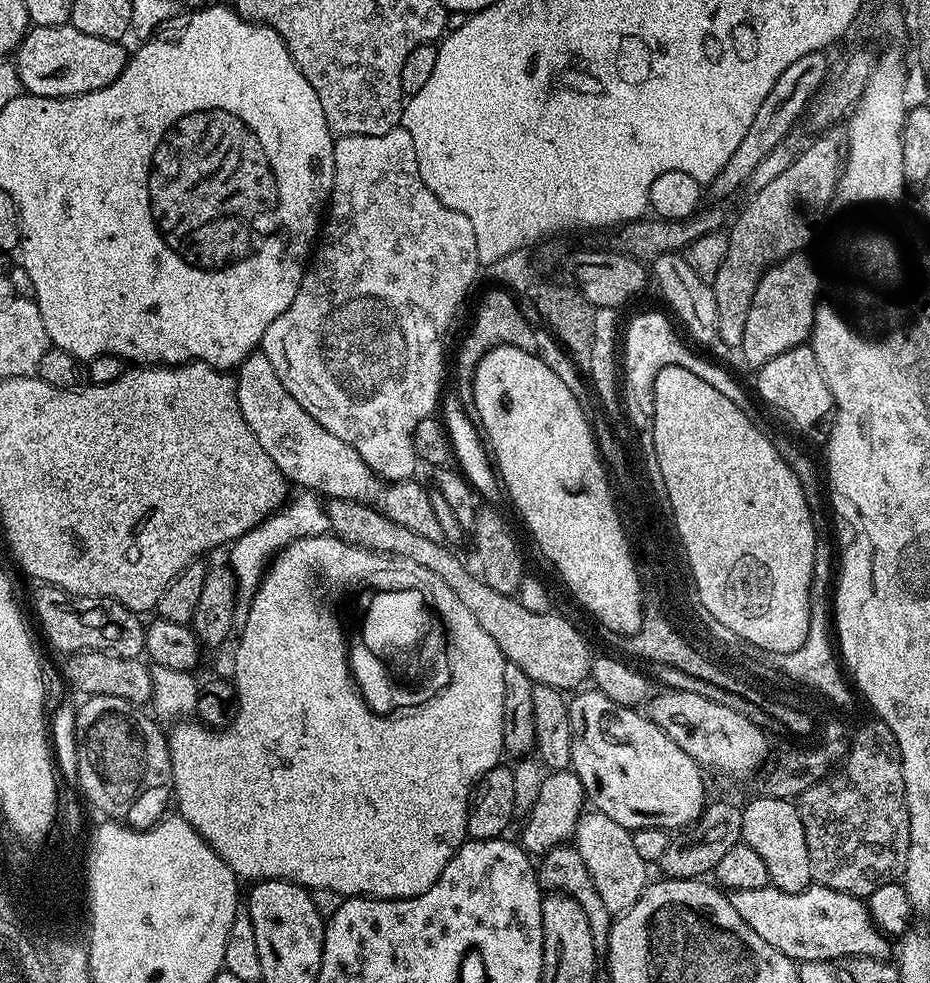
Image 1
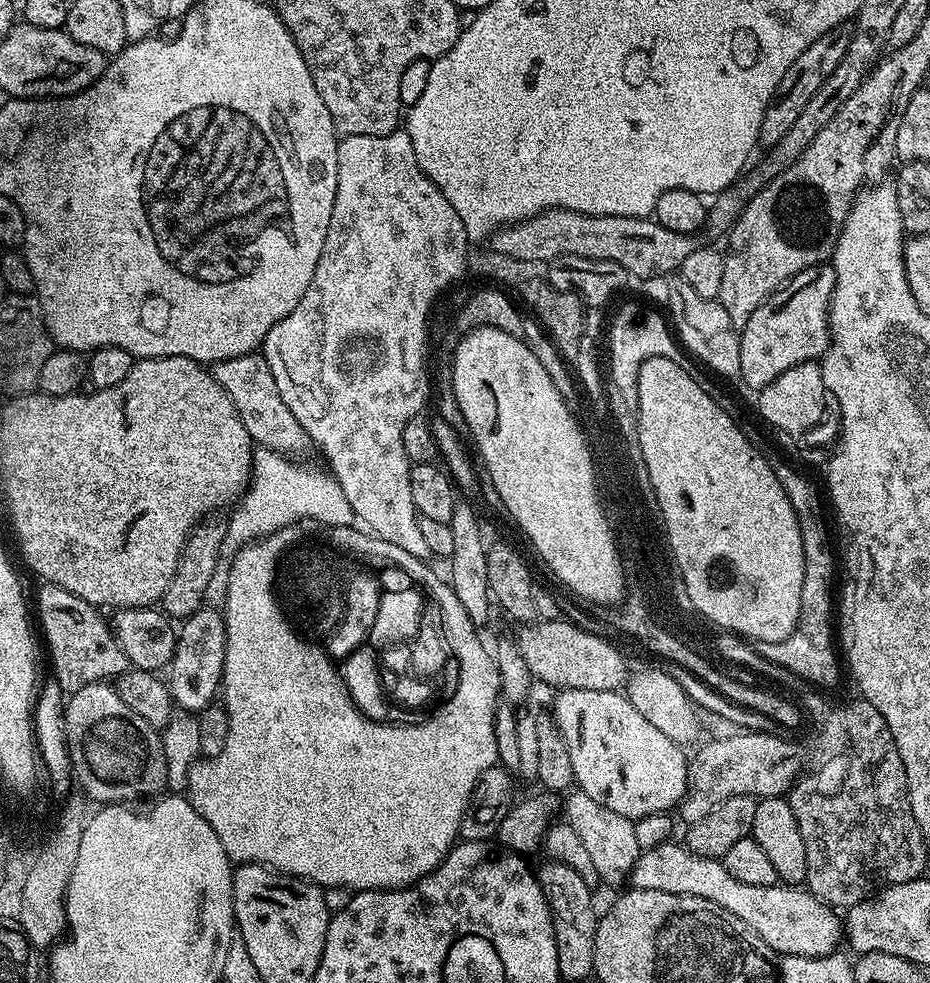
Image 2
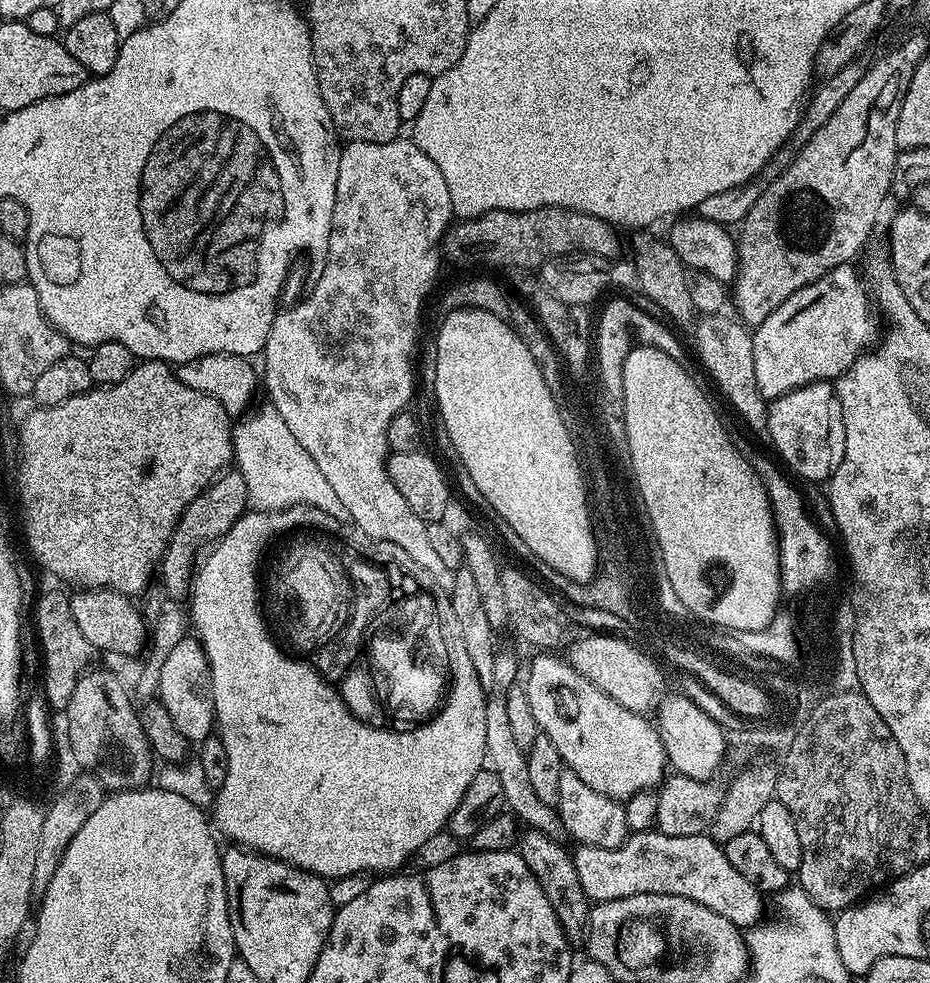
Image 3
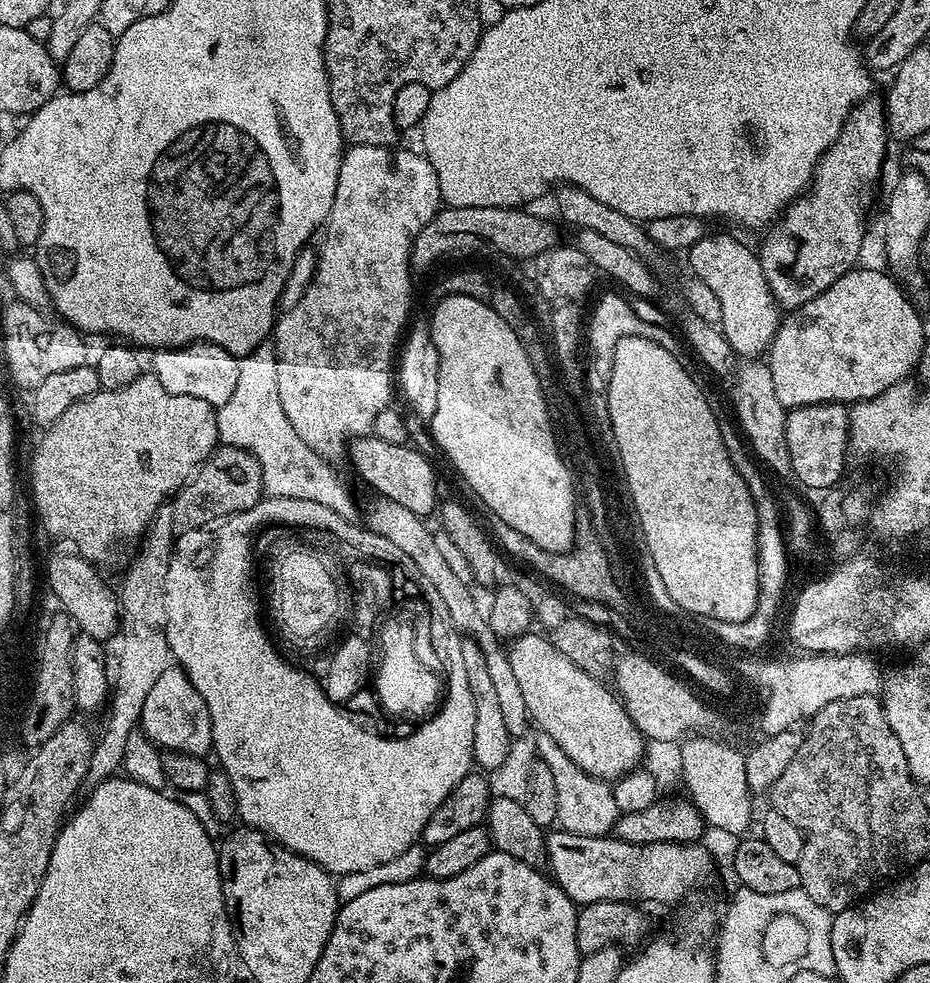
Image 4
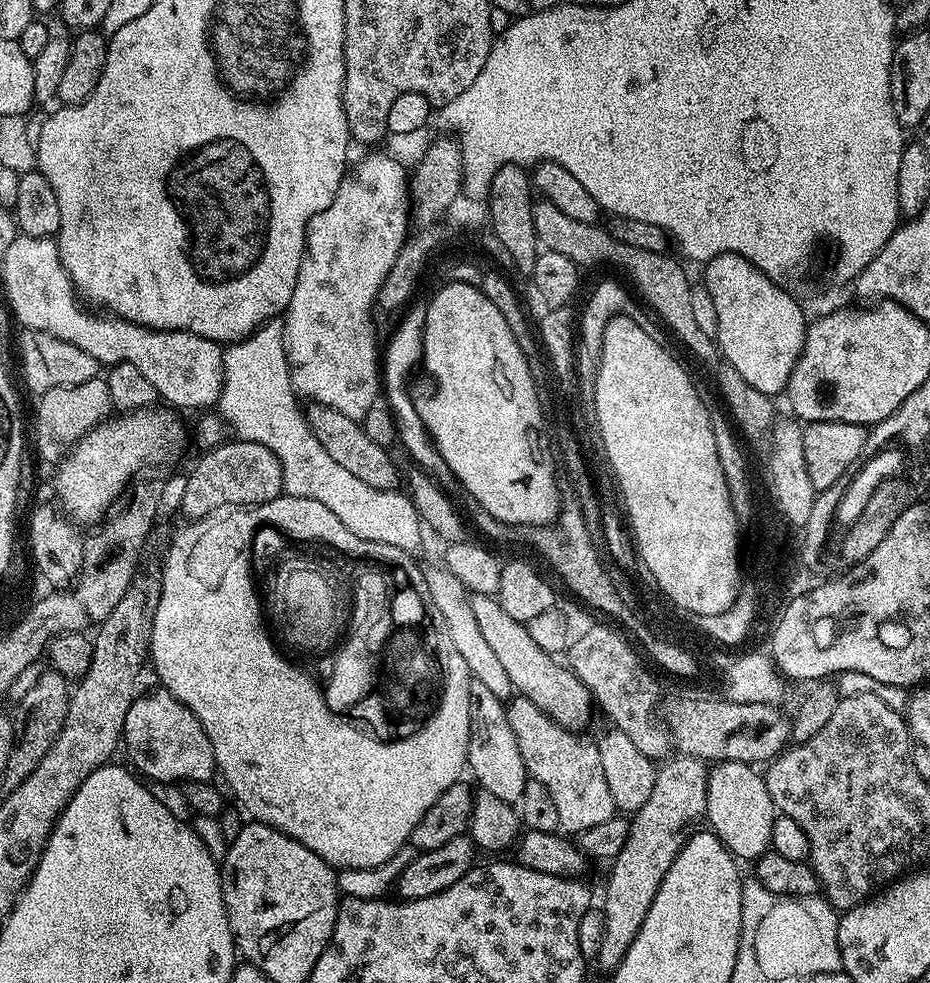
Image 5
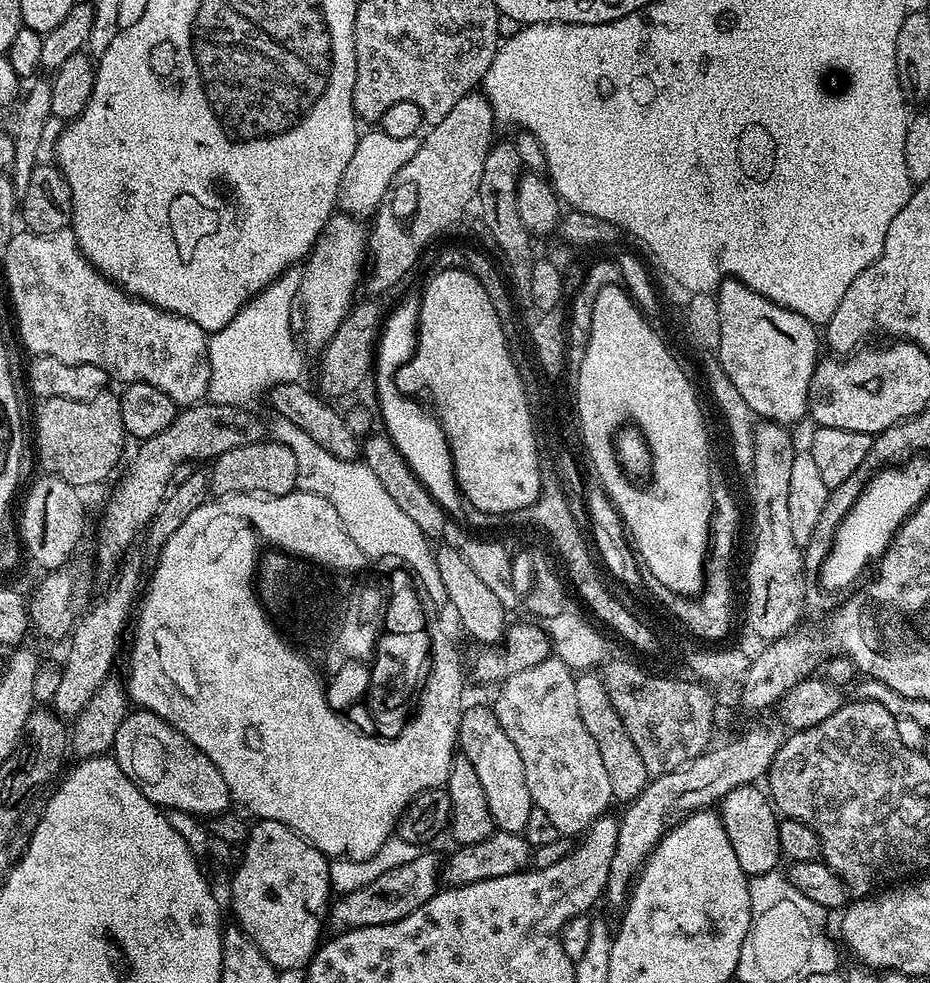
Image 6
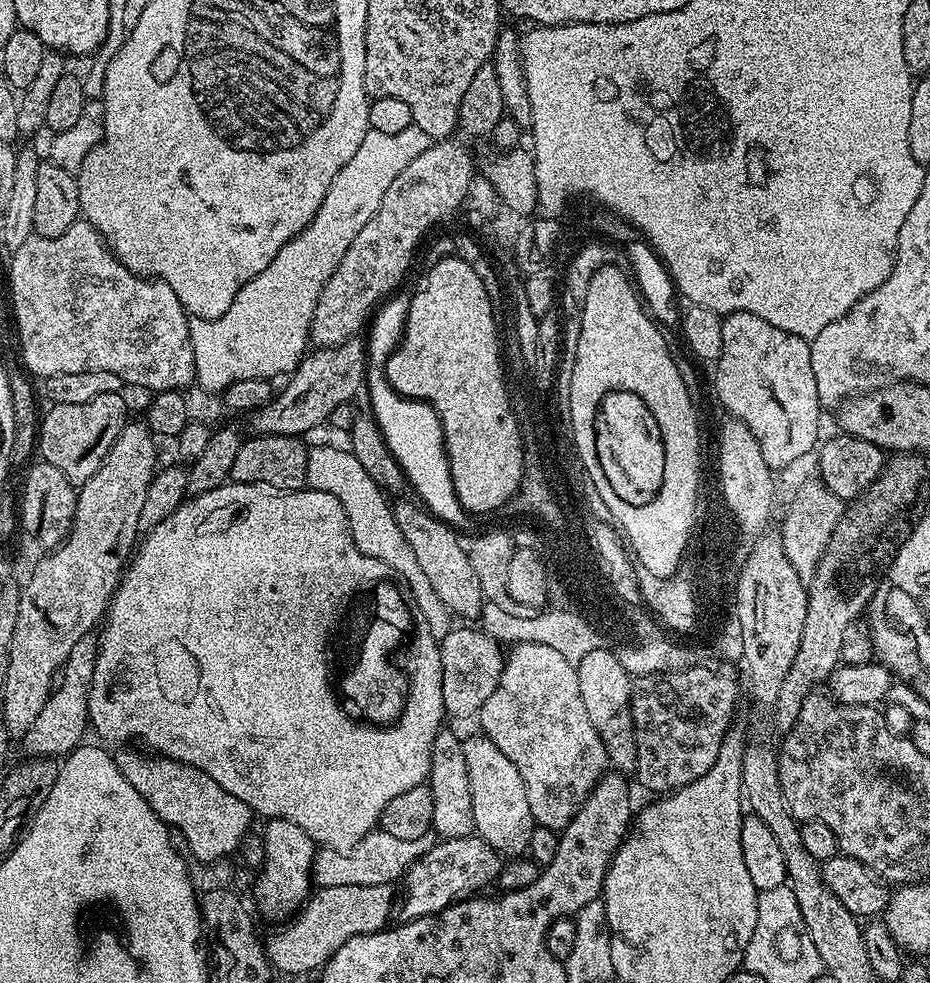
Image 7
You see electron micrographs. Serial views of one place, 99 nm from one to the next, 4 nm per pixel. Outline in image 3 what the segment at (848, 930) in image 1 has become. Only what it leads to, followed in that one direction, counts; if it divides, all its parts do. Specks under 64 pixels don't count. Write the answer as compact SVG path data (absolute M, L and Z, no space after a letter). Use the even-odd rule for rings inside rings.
M655 830L633 832L620 848L599 848L589 844L581 844L572 852L574 870L578 872L578 882L588 896L589 901L617 900L630 898L634 894L670 894L678 898L690 898L706 910L714 910L714 914L722 914L734 926L747 930L761 923L764 912L765 897L750 886L747 878L742 878L734 866L730 866L723 847L713 840L711 835L691 836L690 838L674 838Z

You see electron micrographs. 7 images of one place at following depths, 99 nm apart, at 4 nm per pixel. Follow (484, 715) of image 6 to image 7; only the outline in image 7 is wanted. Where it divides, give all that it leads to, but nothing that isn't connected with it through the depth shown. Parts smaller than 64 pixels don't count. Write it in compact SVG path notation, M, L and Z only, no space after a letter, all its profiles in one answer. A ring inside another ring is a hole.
M475 735L464 740L475 835L481 836L501 857L523 857L530 846L531 832L537 828L536 820L530 814L530 801L526 799L526 782L522 782L518 766L514 766L488 736Z

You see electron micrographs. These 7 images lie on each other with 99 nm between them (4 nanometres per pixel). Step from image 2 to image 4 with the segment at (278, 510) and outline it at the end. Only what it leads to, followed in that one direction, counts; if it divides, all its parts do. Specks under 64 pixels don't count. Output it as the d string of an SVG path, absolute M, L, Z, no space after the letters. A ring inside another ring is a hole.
M271 343L259 344L250 354L239 357L238 386L234 386L234 394L230 394L230 402L226 402L216 409L216 421L218 422L219 443L230 448L241 448L254 458L262 466L262 482L264 491L270 496L282 498L307 498L310 502L318 502L326 506L342 518L355 521L356 504L352 501L352 492L340 481L340 476L335 472L333 465L324 457L318 455L302 438L298 438L294 426L290 426L290 418L286 418L286 410L282 410L282 401L278 399L278 362L276 350Z

